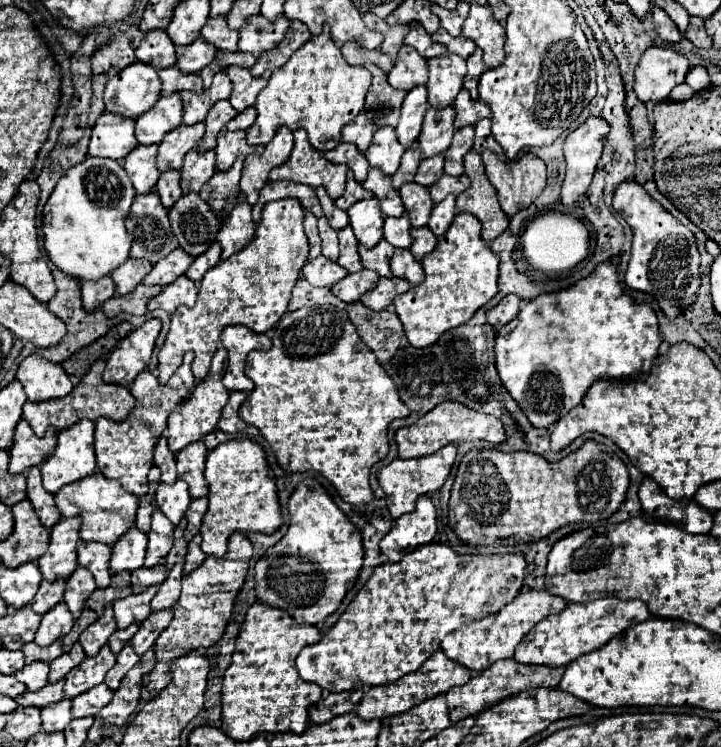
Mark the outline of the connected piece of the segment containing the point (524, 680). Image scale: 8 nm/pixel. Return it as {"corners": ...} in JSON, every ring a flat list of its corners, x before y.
{"corners":[[502,659,498,663,492,663,490,667,486,667,486,671,480,671,466,685,452,687,446,693,450,721,454,723,454,721,460,721,460,719,464,719,468,715,478,715,486,707,490,707,490,705,494,705,494,703,510,697,510,695,526,691,526,689,558,687,562,675,564,675,564,667,534,667,534,665,522,665,516,659]]}

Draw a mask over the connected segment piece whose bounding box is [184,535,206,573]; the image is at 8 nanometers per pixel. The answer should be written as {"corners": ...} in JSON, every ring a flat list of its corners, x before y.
{"corners":[[194,535,192,541,188,543,188,553,186,553,186,563,184,563,184,573,190,573,194,571,204,559,206,555,200,551,200,535]]}

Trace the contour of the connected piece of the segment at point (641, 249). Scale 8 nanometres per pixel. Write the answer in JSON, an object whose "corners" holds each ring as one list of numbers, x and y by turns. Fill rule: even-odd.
{"corners":[[636,181,620,183,614,191,614,209,632,227,632,255,626,269,626,285,638,291,650,293,660,309,674,319,684,307,696,301,696,291,700,287,700,255,690,229,678,223,656,199,652,199,646,189]]}

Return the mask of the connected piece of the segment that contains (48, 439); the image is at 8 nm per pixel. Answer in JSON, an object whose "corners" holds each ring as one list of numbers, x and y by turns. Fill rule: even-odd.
{"corners":[[20,419,10,447,10,473,26,473,28,467,40,465,56,447,56,431,46,431,44,437,34,435,26,419]]}

